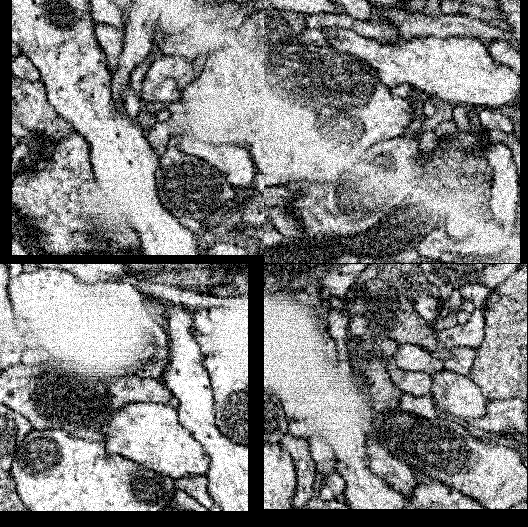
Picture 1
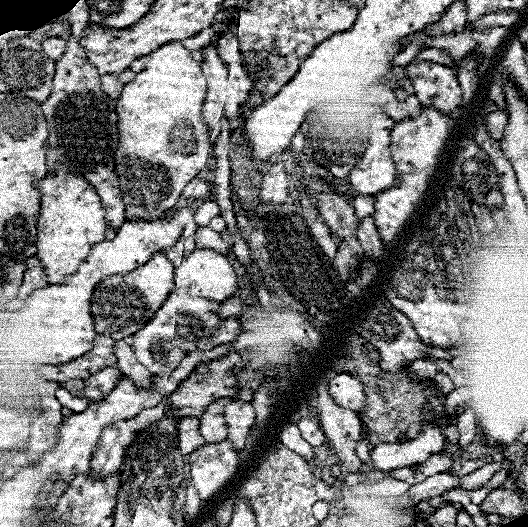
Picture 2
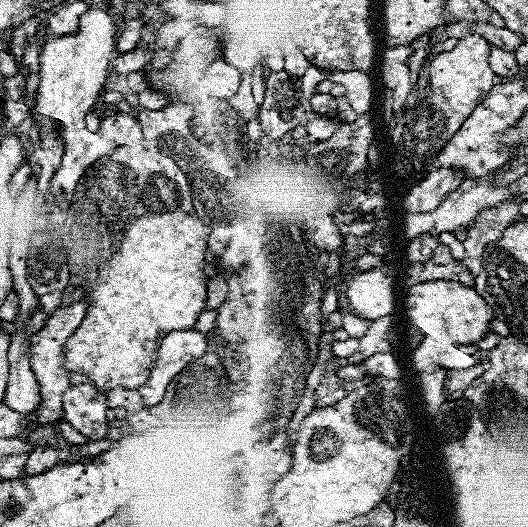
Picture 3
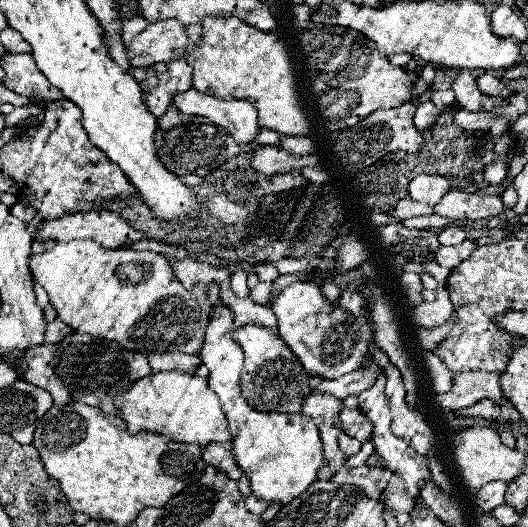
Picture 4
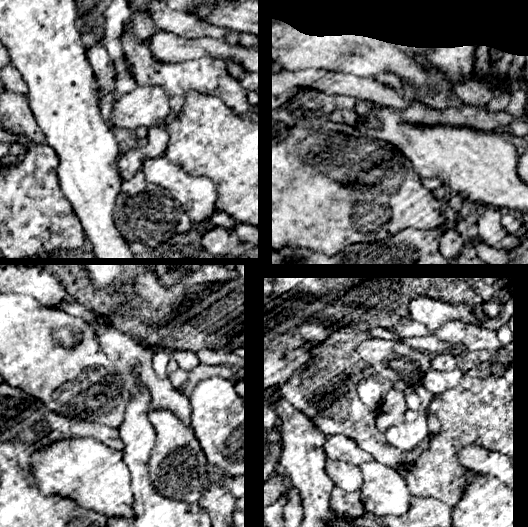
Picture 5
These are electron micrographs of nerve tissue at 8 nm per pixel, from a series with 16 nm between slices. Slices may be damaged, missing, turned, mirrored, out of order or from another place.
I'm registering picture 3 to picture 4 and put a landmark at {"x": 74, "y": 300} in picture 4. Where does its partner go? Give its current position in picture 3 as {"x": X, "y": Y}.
{"x": 348, "y": 497}

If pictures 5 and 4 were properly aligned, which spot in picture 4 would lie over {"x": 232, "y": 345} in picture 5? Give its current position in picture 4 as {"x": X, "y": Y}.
{"x": 310, "y": 249}

